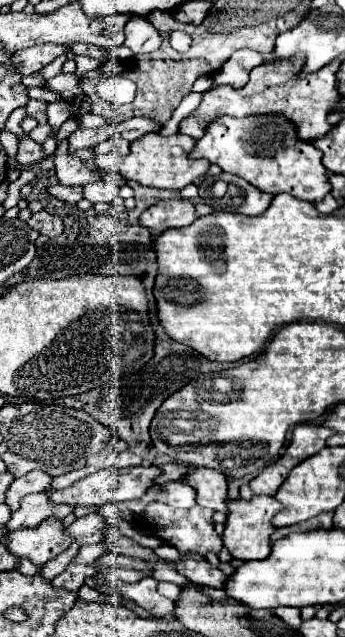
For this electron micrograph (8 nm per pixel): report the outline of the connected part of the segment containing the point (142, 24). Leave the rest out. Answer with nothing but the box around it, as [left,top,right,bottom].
[125,17,161,55]

